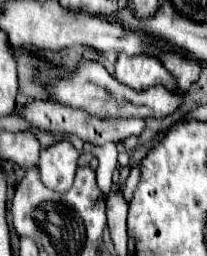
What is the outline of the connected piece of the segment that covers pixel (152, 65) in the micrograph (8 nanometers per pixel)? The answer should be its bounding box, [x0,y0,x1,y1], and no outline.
[114,53,178,91]

